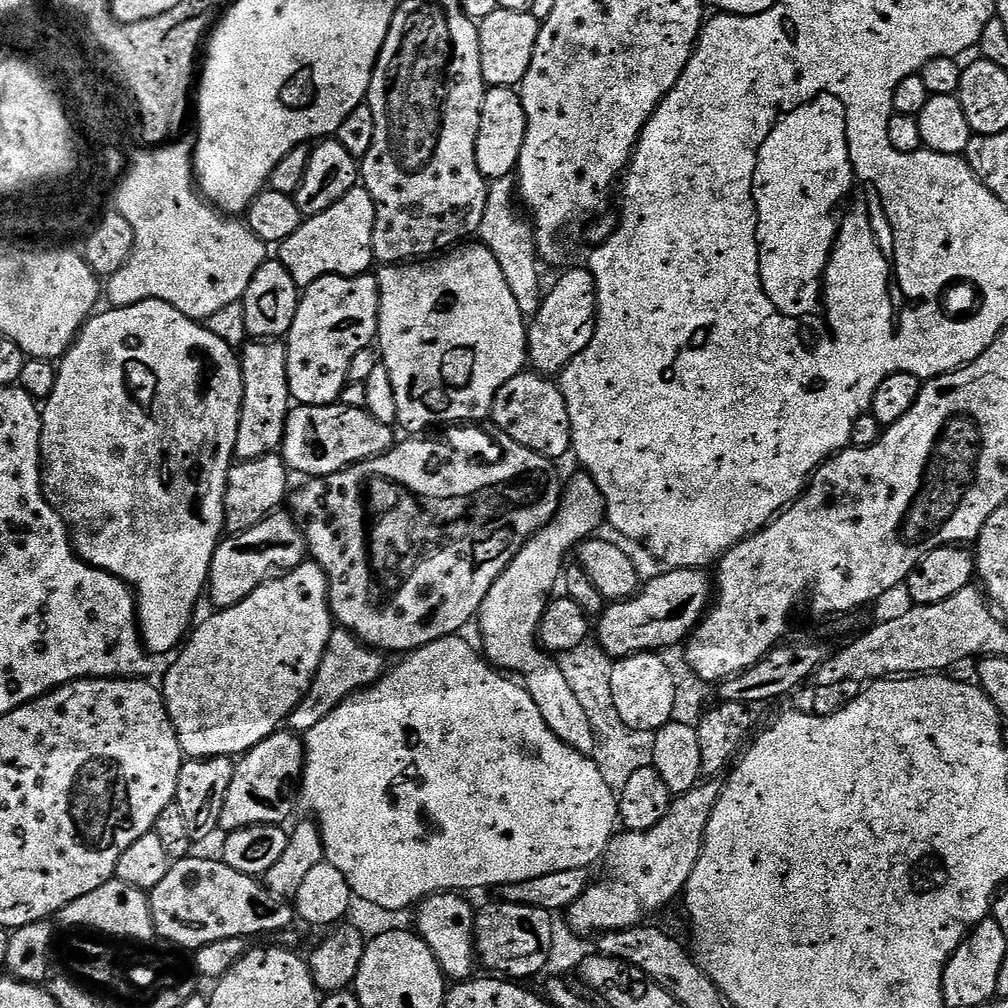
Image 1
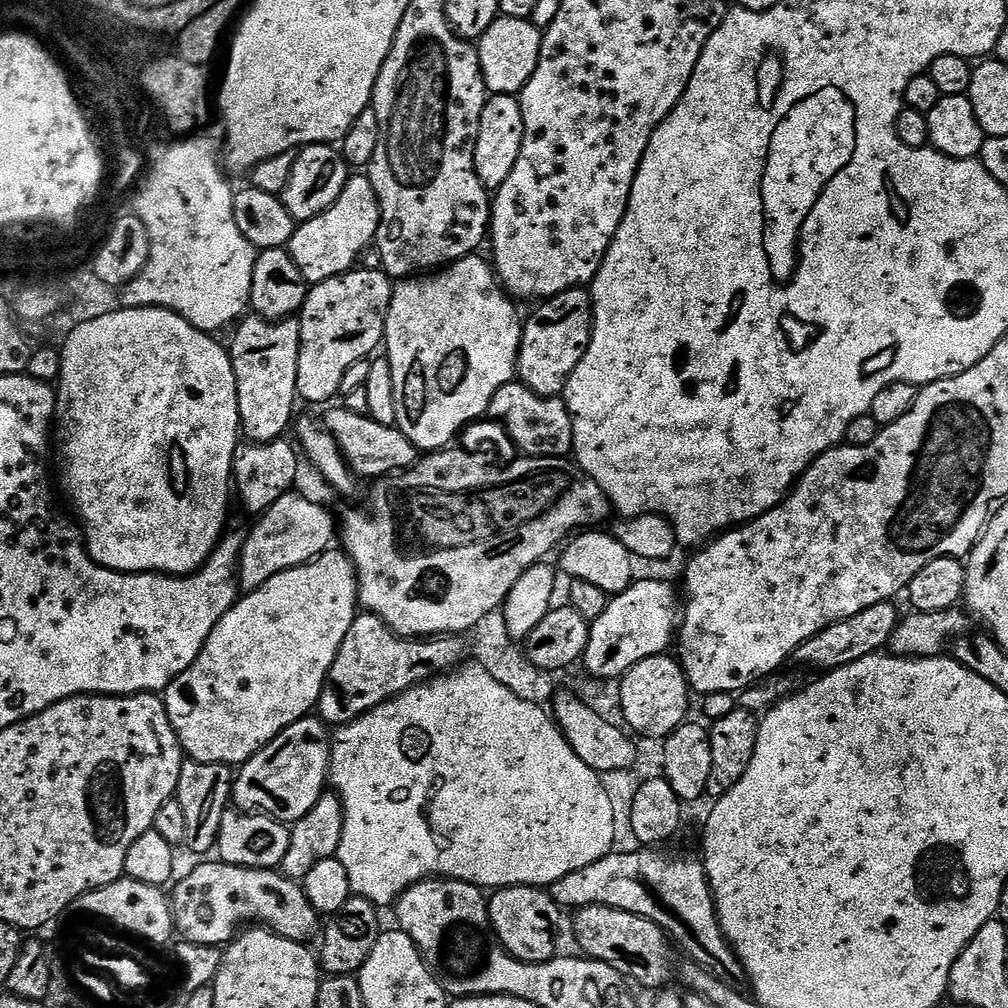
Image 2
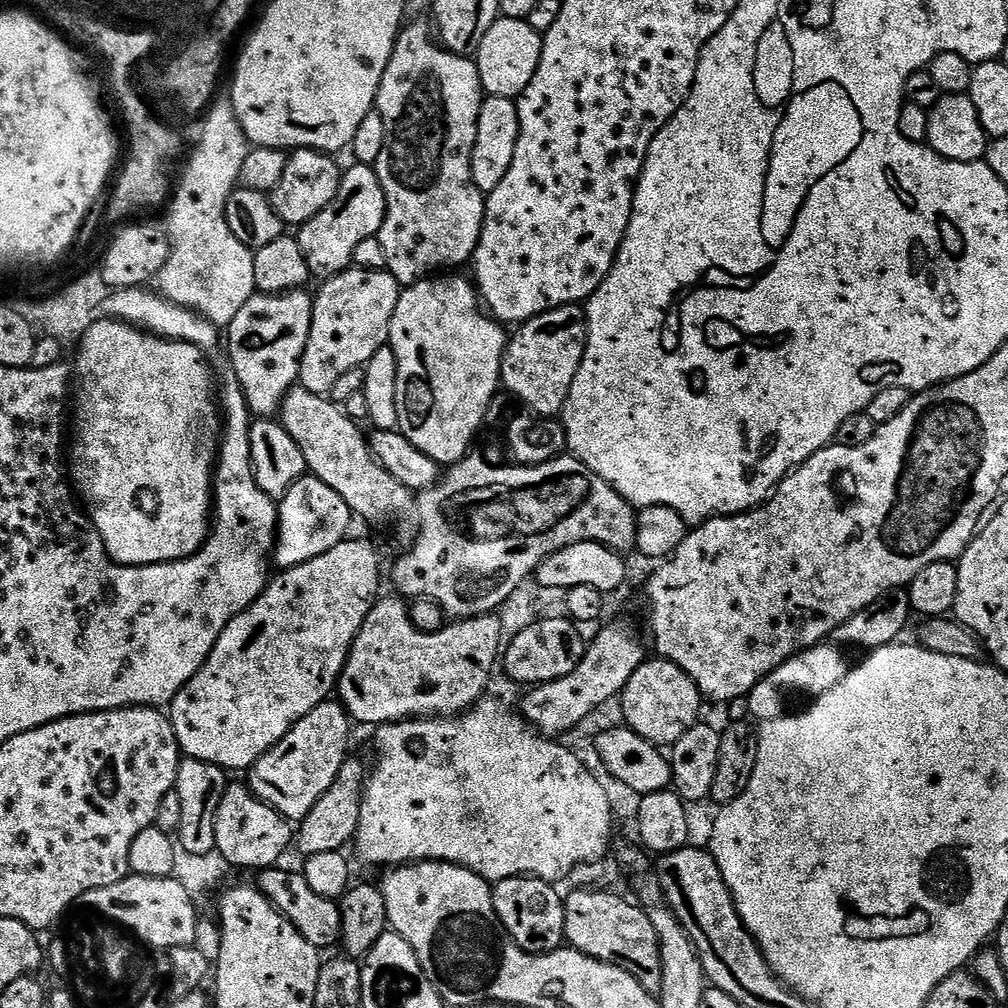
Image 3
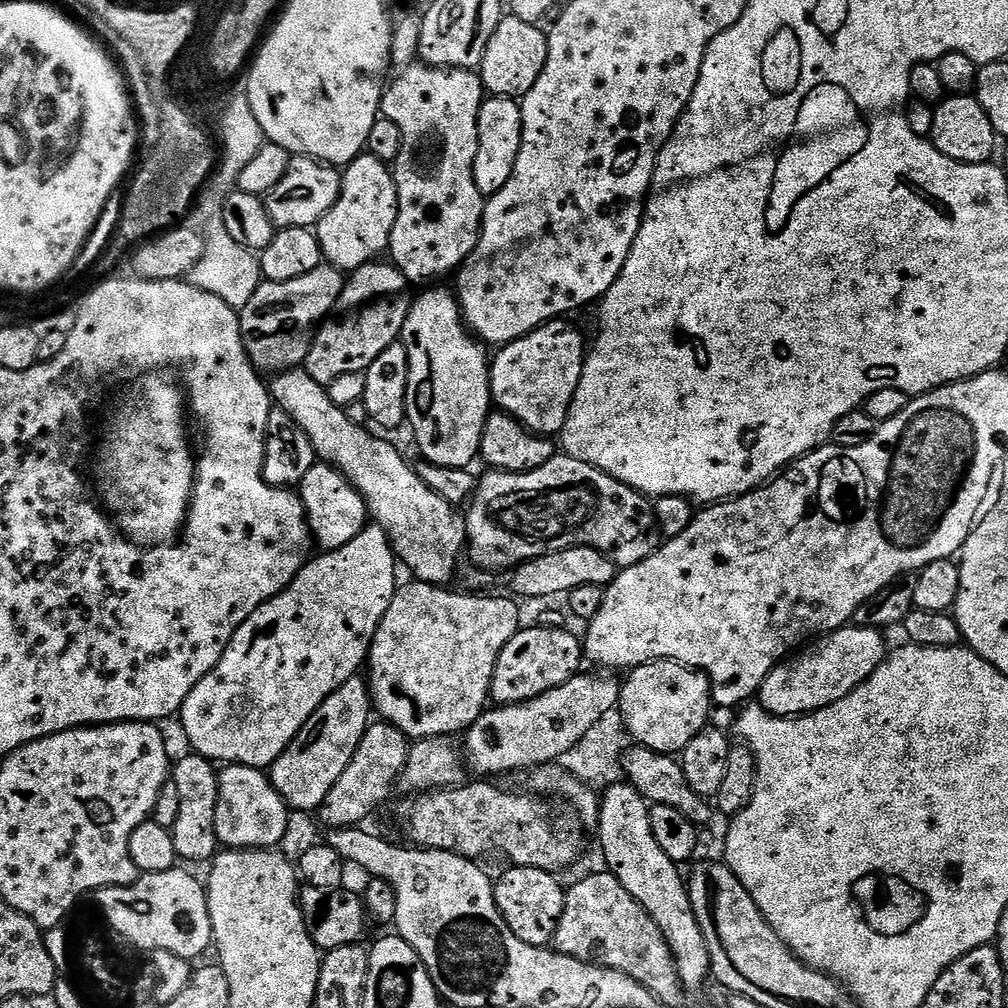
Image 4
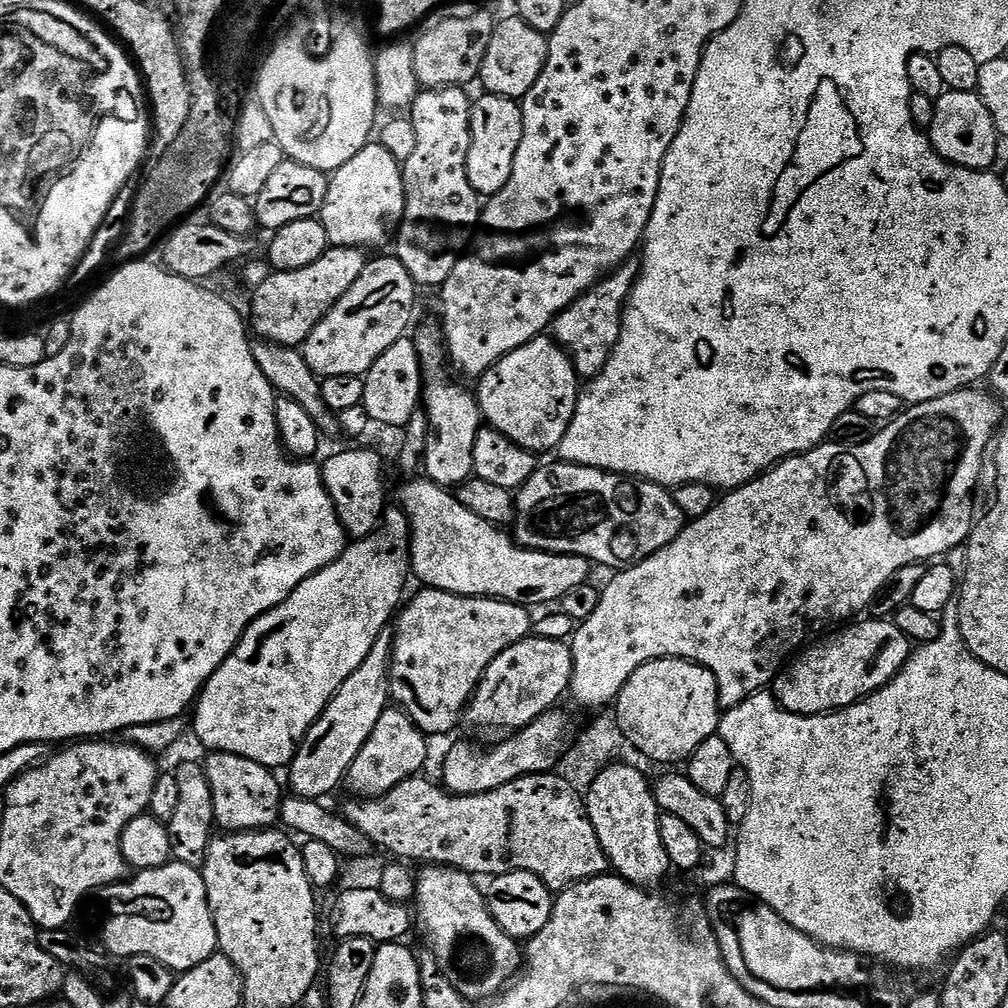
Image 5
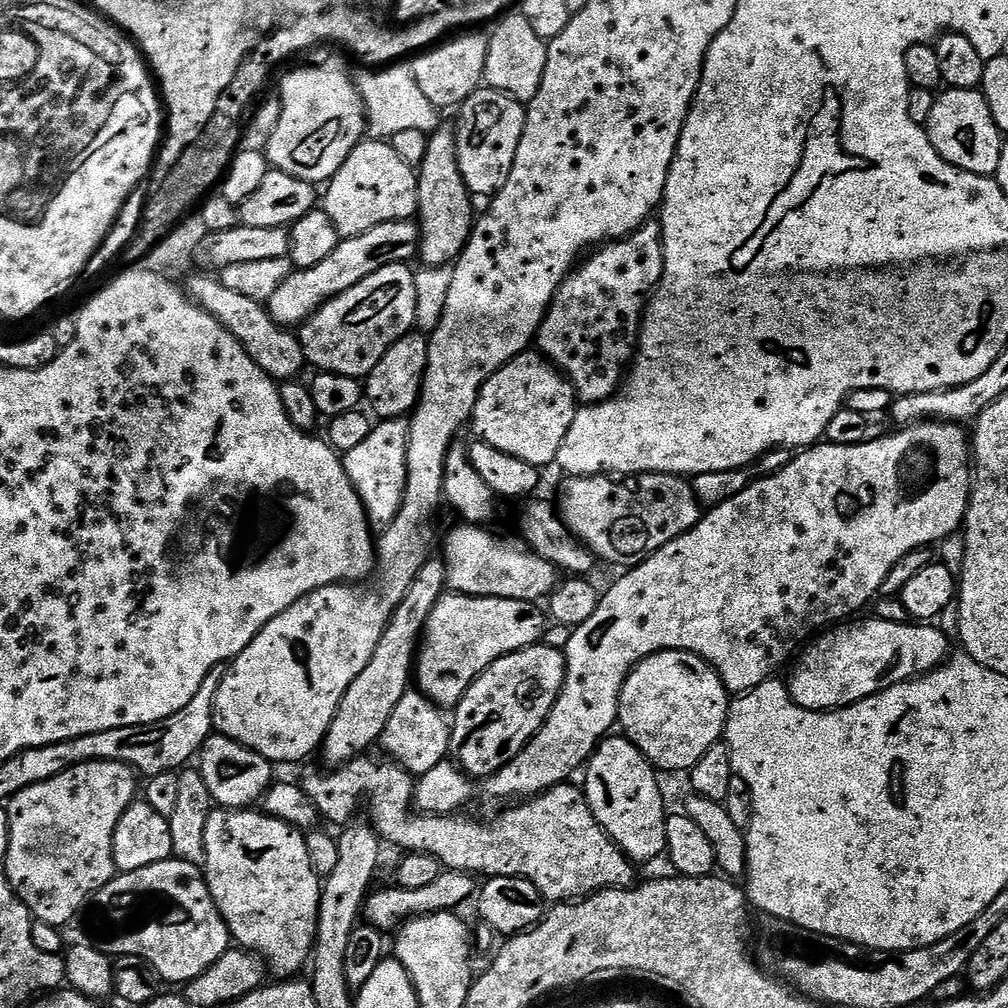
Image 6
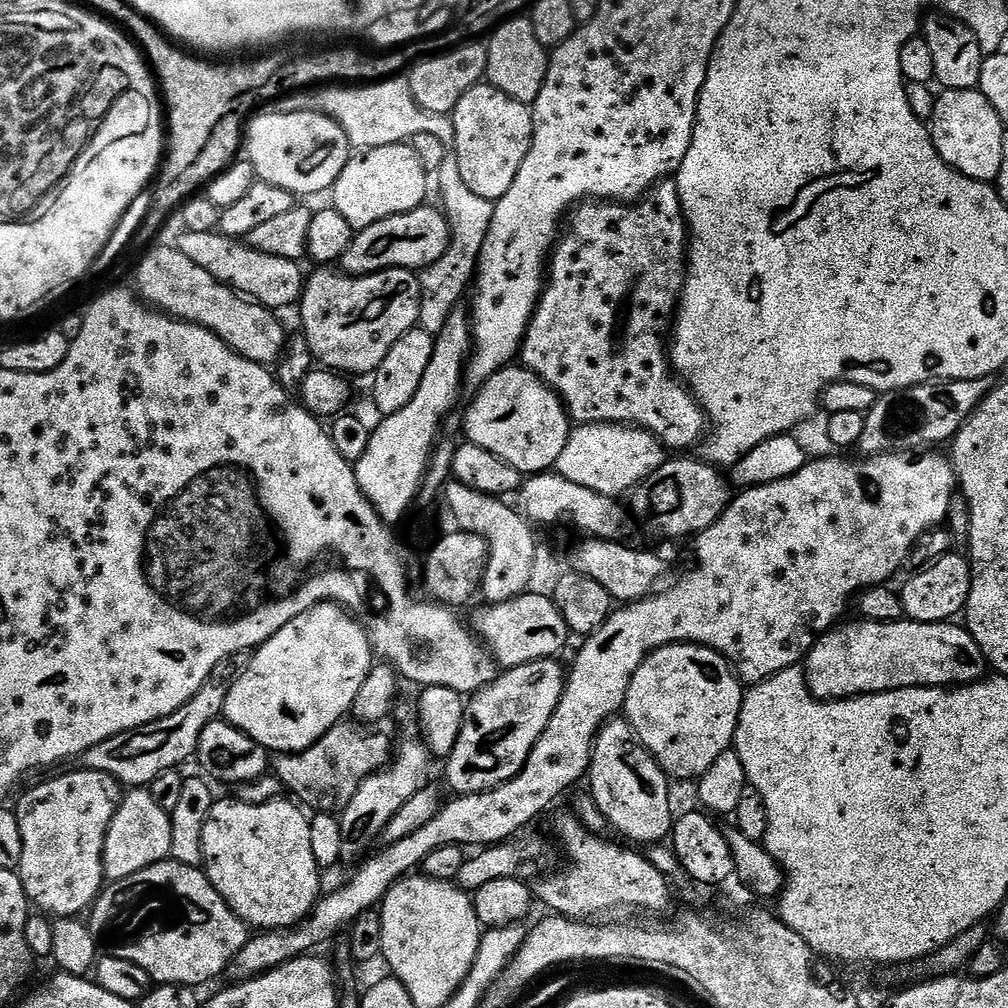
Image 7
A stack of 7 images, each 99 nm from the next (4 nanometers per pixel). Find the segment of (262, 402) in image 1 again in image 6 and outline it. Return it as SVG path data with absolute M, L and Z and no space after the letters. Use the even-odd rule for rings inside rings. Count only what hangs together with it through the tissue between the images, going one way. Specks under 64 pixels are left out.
M412 220L386 222L382 226L374 226L374 230L366 230L366 234L349 236L341 239L340 245L326 258L326 262L318 262L318 266L310 266L294 270L270 294L266 301L268 313L274 322L285 326L300 326L309 320L327 300L332 300L338 294L350 290L350 286L358 286L362 278L374 274L382 266L391 264L407 265L408 260L416 260L420 251L420 225Z

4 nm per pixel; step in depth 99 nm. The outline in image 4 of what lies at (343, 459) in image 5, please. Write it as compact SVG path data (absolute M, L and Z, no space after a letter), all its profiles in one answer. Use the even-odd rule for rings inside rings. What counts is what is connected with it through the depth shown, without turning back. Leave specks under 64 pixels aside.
M317 462L310 470L306 470L306 478L302 478L298 485L298 495L304 502L304 514L308 518L310 535L317 545L321 544L321 549L331 550L346 546L346 542L354 539L369 523L368 507L356 487L337 468L332 468L329 464Z

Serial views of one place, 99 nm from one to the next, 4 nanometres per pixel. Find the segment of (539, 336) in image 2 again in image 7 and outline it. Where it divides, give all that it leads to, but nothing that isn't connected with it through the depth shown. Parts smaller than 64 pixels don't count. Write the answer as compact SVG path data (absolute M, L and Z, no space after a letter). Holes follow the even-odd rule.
M509 366L498 370L471 399L472 405L464 416L467 443L482 446L482 450L490 450L490 454L502 458L502 462L514 466L514 470L522 474L544 474L555 469L568 441L570 417L564 408L564 401L534 373L523 366Z

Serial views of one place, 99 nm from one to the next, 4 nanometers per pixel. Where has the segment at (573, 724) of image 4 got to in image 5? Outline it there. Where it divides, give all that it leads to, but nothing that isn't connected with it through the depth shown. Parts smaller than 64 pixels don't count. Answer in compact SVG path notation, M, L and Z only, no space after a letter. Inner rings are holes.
M553 710L542 714L537 720L530 722L530 726L493 743L489 752L483 752L478 745L471 744L468 740L458 741L444 760L443 787L454 796L469 796L498 790L498 786L506 786L506 782L514 782L520 776L552 772L557 767L558 760L555 755L548 755L556 751L559 753L560 743L568 736L568 716L560 711Z

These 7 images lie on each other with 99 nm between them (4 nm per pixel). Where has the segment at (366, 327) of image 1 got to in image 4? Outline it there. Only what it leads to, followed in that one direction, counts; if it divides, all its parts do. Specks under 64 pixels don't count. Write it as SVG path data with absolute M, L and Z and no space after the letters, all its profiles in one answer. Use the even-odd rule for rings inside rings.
M380 263L363 264L345 279L332 315L320 325L312 341L306 367L314 382L327 386L342 374L365 373L386 346L399 341L410 303L410 285L391 263Z

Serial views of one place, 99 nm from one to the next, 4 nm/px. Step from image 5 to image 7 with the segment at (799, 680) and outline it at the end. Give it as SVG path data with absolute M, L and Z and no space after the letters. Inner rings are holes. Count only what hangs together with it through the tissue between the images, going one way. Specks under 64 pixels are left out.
M859 618L853 620L853 624L841 623L825 632L803 661L804 680L817 700L849 700L851 696L869 696L875 692L893 692L903 688L967 686L985 679L984 652L967 627L960 625L959 628L959 623L923 624L907 618L889 624Z

